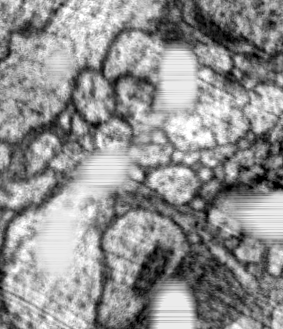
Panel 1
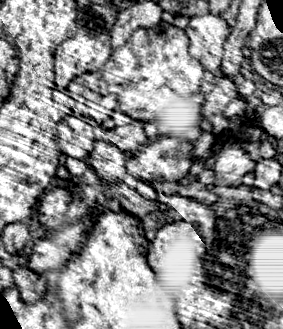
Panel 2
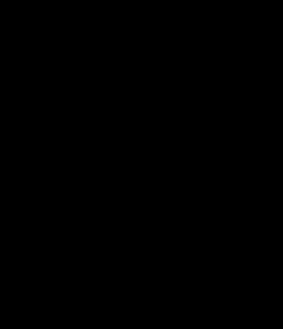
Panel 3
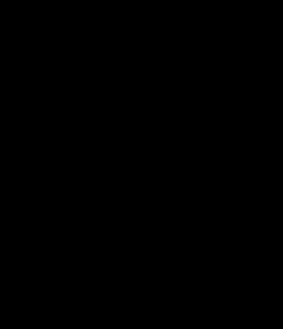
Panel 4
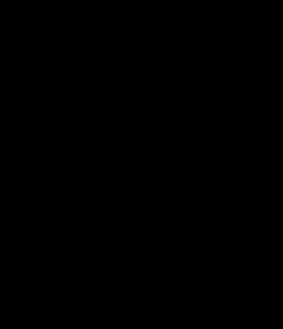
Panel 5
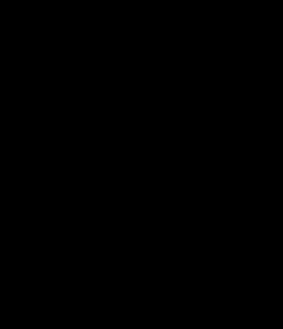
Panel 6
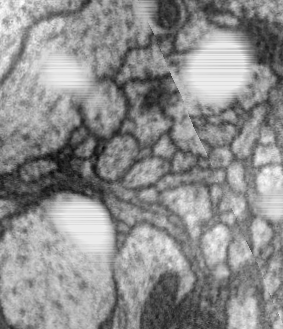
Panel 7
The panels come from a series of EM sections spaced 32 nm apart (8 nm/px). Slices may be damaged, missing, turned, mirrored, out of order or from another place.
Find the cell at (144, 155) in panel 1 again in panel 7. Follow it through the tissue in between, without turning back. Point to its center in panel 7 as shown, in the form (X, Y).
(143, 174)

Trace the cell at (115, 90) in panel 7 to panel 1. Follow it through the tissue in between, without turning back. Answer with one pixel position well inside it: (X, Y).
(93, 100)

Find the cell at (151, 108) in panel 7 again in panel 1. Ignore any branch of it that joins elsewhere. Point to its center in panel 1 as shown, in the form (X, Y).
(134, 100)

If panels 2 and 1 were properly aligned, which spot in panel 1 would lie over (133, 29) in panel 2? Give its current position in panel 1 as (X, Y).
(205, 66)

